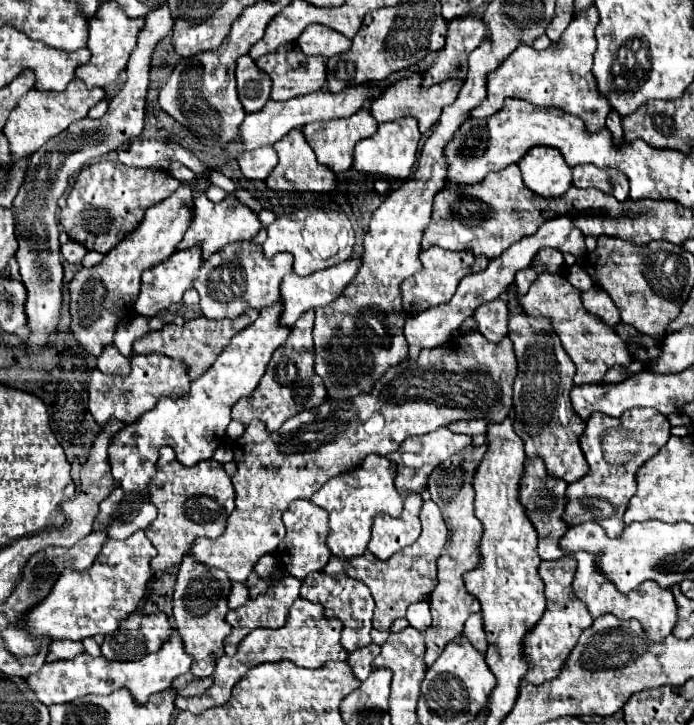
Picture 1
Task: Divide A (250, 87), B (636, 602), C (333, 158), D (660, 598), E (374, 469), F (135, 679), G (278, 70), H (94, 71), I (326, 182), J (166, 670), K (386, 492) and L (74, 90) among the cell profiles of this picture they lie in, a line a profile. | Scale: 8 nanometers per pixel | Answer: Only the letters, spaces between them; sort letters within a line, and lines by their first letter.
A
B D
C
E K
F J
G
H
I
L

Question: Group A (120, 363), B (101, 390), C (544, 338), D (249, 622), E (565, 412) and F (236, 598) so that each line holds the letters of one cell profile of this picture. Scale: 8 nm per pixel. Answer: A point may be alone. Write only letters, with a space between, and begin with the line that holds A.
A
B
C E
D
F

